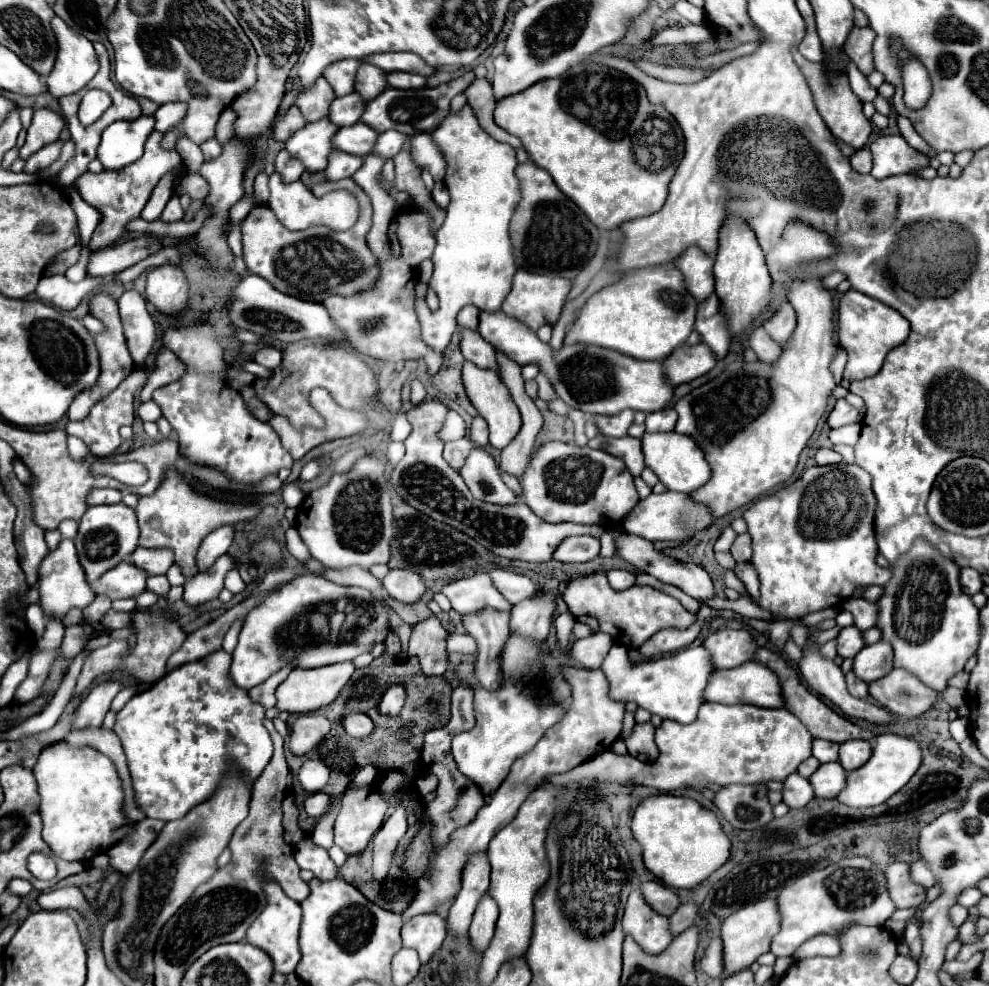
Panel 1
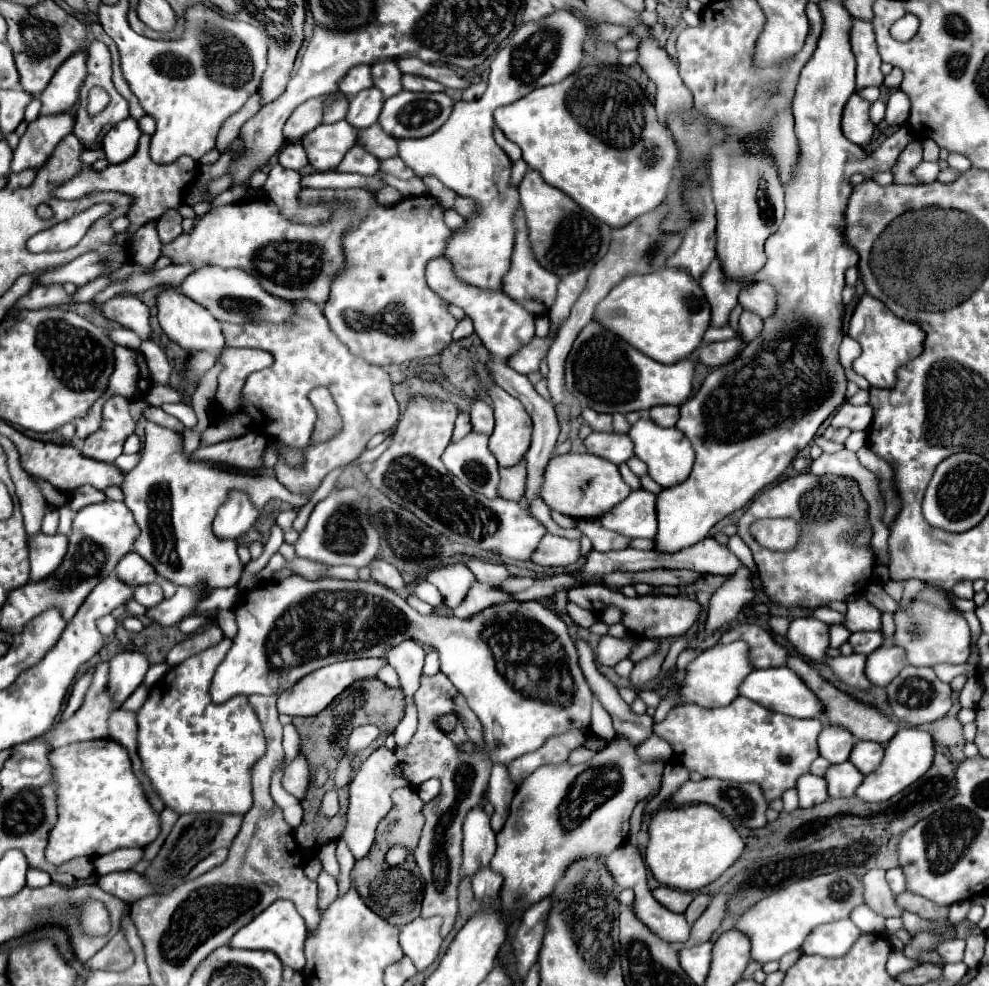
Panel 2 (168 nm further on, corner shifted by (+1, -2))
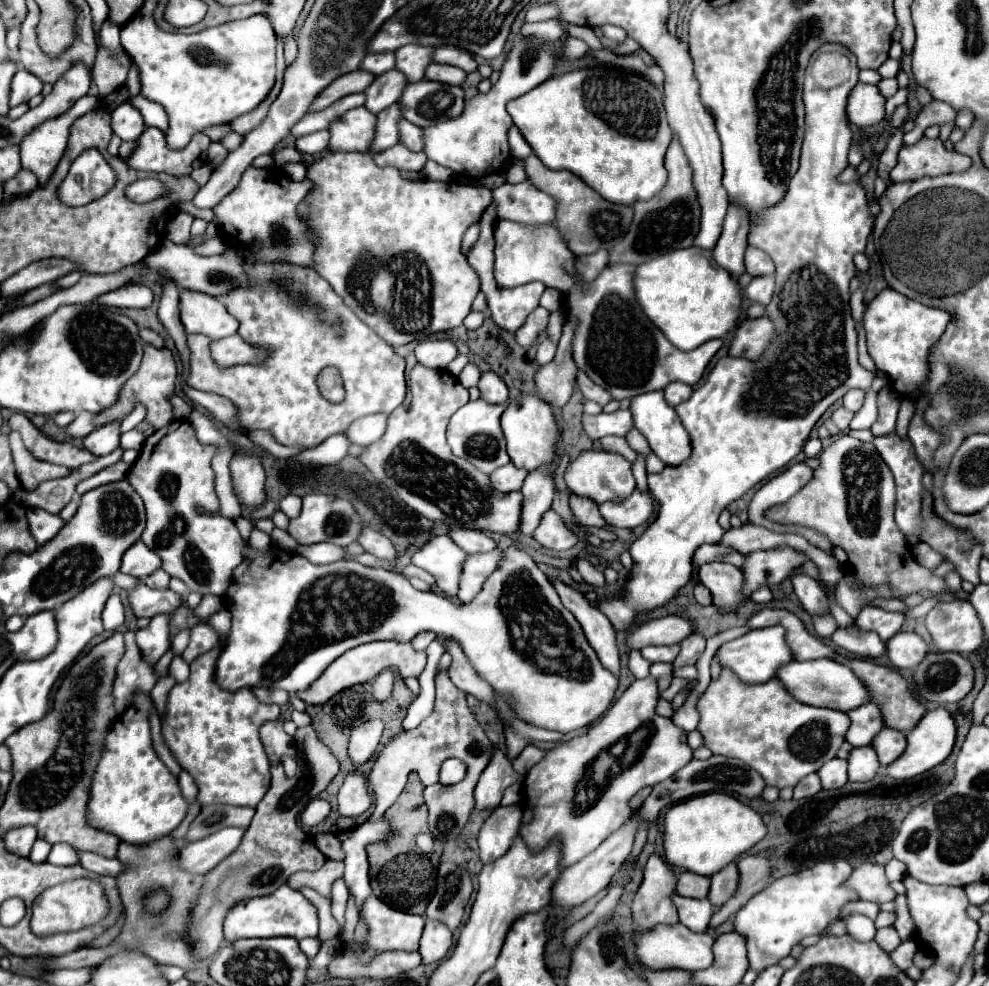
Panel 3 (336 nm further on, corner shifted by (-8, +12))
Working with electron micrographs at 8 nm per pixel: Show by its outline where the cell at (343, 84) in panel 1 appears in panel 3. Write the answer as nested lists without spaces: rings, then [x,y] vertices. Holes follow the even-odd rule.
[[[381,52],[381,54],[367,54],[363,58],[363,64],[359,64],[359,70],[371,72],[375,76],[393,70],[395,68],[395,54],[393,52]]]

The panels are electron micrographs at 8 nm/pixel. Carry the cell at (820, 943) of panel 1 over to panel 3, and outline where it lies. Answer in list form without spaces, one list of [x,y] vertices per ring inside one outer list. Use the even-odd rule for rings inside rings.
[[[849,914],[849,916],[843,918],[843,922],[845,922],[845,928],[847,928],[847,934],[851,938],[857,938],[857,940],[863,940],[863,942],[871,940],[877,932],[873,920],[869,920],[863,914]]]

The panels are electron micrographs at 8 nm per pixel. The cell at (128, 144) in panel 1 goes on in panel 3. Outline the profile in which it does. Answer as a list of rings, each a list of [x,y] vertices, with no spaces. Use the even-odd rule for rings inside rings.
[[[123,102],[111,112],[111,128],[121,140],[135,142],[143,134],[145,122],[131,102]]]

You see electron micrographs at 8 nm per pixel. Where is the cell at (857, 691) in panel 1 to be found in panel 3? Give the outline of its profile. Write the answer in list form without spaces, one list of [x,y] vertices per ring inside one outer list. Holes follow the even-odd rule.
[[[855,626],[837,628],[833,634],[833,644],[859,656],[859,658],[879,658],[885,652],[885,644],[875,632],[863,632]]]

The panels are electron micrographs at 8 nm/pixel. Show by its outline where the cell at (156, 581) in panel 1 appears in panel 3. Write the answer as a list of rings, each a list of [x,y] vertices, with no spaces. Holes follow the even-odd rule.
[[[159,568],[159,570],[155,570],[151,576],[147,576],[143,582],[145,582],[149,588],[167,588],[167,586],[169,586],[169,574]]]

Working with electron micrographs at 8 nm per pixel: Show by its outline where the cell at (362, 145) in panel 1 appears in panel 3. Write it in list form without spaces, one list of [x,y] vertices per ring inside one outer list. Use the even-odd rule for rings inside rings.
[[[405,118],[399,120],[399,142],[405,144],[409,150],[413,152],[419,152],[423,148],[423,140],[421,140],[421,128],[407,122]]]

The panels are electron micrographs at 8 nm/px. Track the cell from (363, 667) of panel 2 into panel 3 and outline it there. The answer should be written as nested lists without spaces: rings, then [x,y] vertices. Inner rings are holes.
[[[395,642],[362,644],[353,648],[353,650],[347,650],[343,656],[339,656],[339,660],[331,662],[327,666],[327,670],[307,690],[297,692],[297,696],[305,704],[325,704],[331,696],[335,696],[341,690],[351,688],[355,684],[363,684],[367,680],[373,680],[385,668],[397,670],[403,678],[407,678],[407,676],[419,676],[423,672],[423,668],[425,668],[425,652],[415,652],[409,642],[407,644],[395,644]]]

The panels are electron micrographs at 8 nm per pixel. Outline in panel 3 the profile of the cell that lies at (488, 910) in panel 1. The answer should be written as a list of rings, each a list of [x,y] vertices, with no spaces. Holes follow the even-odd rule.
[[[517,804],[499,806],[491,816],[485,820],[479,832],[479,848],[481,848],[481,862],[491,864],[493,860],[505,856],[517,838],[521,828],[523,810]]]

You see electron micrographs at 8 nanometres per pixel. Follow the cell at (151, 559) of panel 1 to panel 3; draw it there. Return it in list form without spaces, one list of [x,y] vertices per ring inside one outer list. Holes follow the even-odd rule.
[[[137,540],[125,554],[121,562],[121,572],[131,574],[135,578],[147,578],[151,572],[155,572],[161,566],[159,556],[149,550],[141,540]]]

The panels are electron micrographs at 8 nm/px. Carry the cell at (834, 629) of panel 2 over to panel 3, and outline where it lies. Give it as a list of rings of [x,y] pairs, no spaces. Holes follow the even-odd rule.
[[[841,434],[829,448],[825,448],[821,452],[819,460],[821,460],[821,466],[815,470],[813,480],[801,492],[797,492],[789,502],[769,508],[767,518],[773,522],[779,522],[779,524],[795,524],[795,526],[811,528],[811,530],[827,536],[835,546],[841,546],[849,554],[849,566],[853,568],[853,572],[841,578],[839,586],[833,592],[833,598],[851,618],[855,618],[861,612],[863,604],[873,600],[873,598],[899,598],[899,596],[907,596],[907,594],[913,594],[919,590],[931,590],[931,592],[939,592],[939,594],[951,592],[959,600],[969,600],[967,592],[949,590],[943,578],[933,576],[929,570],[925,570],[923,566],[919,566],[913,560],[913,554],[905,546],[903,532],[897,528],[897,524],[893,520],[893,510],[895,510],[893,474],[887,468],[887,464],[883,464],[883,460],[875,452],[873,444],[863,444],[863,442],[859,442],[847,434]],[[853,580],[863,582],[865,588],[855,590],[851,586]]]

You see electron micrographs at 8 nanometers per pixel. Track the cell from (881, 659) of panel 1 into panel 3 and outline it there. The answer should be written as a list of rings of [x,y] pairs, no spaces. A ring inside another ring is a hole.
[[[897,632],[887,642],[887,656],[895,668],[915,668],[923,660],[927,646],[915,632]]]

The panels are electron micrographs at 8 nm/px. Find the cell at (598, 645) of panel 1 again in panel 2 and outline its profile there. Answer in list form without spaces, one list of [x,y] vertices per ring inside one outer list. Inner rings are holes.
[[[626,634],[624,638],[612,638],[604,636],[600,644],[596,646],[596,658],[600,664],[606,666],[616,666],[620,660],[628,658],[632,648],[640,642],[640,638],[634,638],[632,634]]]

